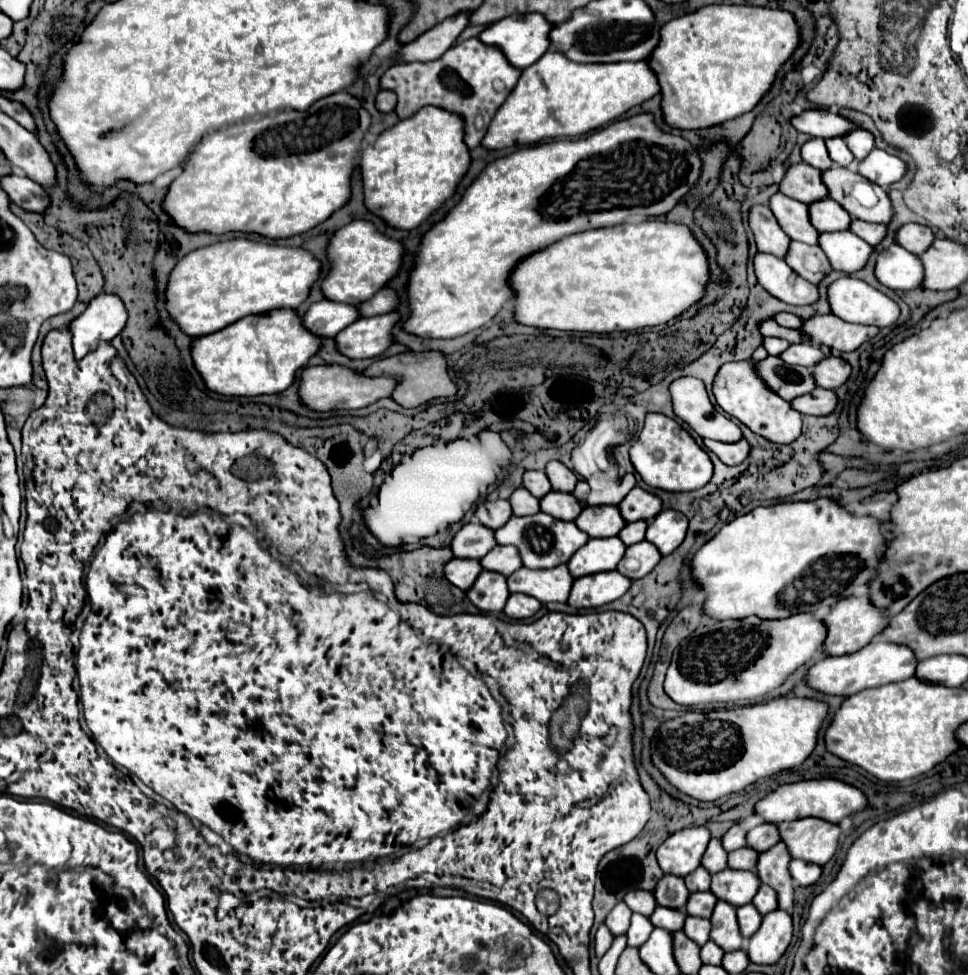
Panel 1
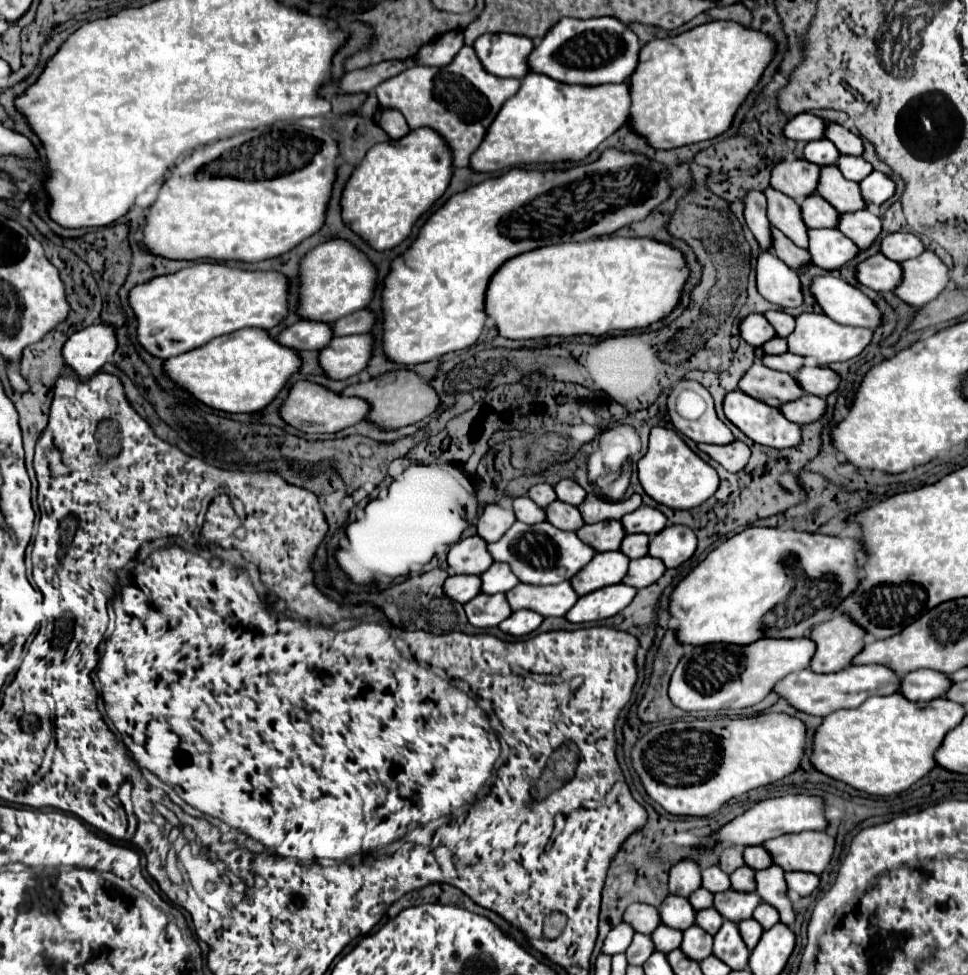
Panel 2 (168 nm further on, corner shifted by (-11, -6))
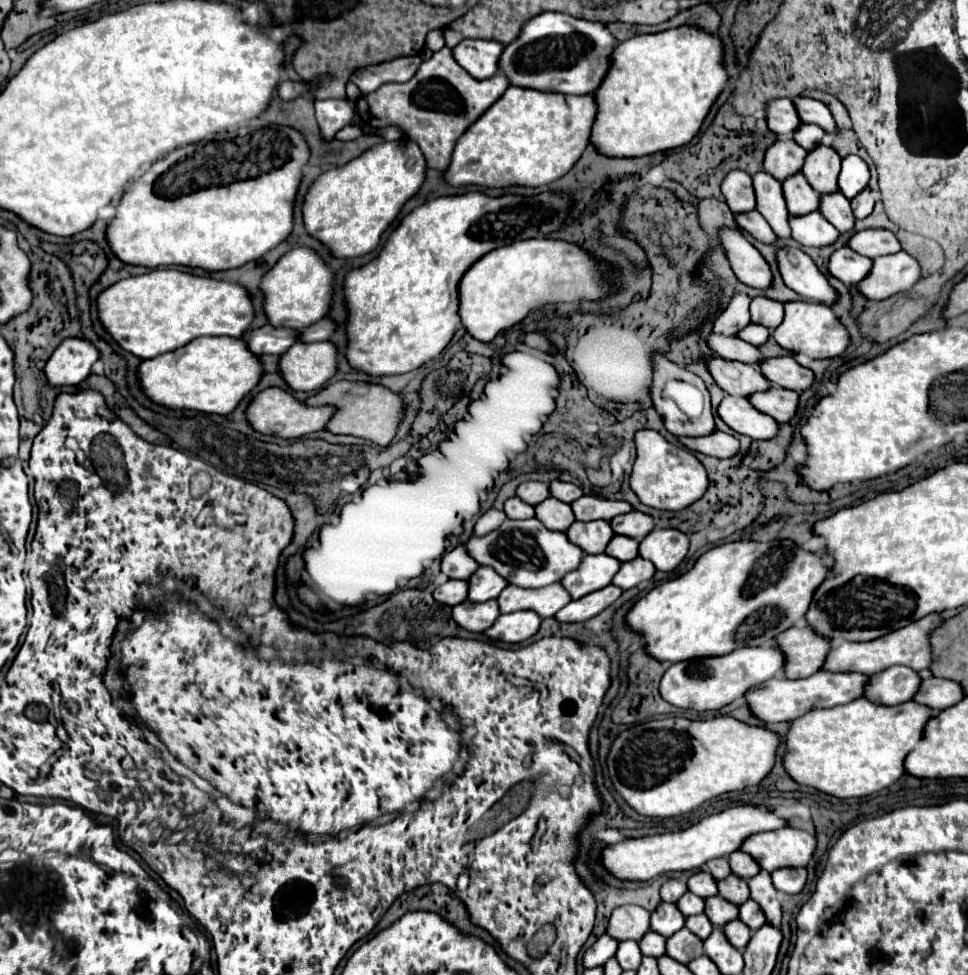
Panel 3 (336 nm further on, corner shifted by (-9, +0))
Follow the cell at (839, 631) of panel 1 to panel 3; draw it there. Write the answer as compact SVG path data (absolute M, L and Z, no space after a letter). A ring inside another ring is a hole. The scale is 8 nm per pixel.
M810 625L790 627L778 639L780 649L786 653L786 677L802 679L822 669L832 641L816 633Z

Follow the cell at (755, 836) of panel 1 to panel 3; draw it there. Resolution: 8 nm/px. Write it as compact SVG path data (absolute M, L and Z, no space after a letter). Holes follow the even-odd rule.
M740 849L734 851L734 853L728 857L728 861L730 861L732 873L734 873L734 875L740 875L742 879L750 879L750 877L754 877L754 875L760 871L760 865L756 863L756 859L750 857L748 853L740 851Z

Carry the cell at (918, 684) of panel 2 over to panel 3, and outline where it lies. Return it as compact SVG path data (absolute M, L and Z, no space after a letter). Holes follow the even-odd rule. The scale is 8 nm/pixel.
M904 665L888 667L888 671L882 671L880 675L872 675L868 681L868 699L876 699L876 703L904 703L912 699L920 689L920 675Z

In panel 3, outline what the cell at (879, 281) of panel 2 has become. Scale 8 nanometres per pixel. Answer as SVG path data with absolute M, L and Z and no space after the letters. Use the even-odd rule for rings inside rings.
M842 247L832 253L828 271L846 285L858 285L872 271L872 259L852 251L850 247Z

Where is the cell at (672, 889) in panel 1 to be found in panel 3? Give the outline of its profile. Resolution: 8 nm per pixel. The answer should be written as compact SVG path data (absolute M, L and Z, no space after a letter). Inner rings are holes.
M662 901L656 911L652 913L652 919L650 919L650 929L660 933L660 935L674 935L676 931L680 931L684 927L684 921L686 917L682 915L682 911L678 909L676 903L666 903Z

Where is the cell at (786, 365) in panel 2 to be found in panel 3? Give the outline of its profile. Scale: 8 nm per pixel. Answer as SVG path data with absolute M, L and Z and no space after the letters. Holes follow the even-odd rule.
M710 335L708 337L708 343L714 349L714 353L718 357L724 357L724 359L738 359L738 361L748 363L748 365L754 365L754 367L760 367L760 363L764 361L764 355L760 353L758 347L748 345L746 341L742 341L738 337Z

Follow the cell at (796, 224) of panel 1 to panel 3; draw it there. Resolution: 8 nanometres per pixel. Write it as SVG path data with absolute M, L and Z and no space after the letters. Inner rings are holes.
M760 171L756 173L754 189L756 189L756 209L762 213L762 217L770 223L770 227L776 231L778 237L790 239L790 213L786 207L786 199L782 193L782 183L776 181L772 175Z

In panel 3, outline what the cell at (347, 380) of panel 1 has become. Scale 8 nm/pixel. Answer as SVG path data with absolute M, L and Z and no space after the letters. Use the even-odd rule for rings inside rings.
M268 387L264 391L260 391L254 401L248 407L248 421L252 423L252 427L264 435L278 435L282 439L296 439L314 431L320 431L328 425L328 421L332 419L332 415L336 413L336 407L332 405L324 405L324 407L306 407L302 401L298 401L290 391L282 389L282 387Z

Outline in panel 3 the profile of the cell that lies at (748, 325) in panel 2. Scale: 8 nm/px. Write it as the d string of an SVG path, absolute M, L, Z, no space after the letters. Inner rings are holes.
M736 295L730 305L724 309L724 313L714 321L714 333L726 335L726 337L736 337L738 331L748 327L752 323L750 311L748 311L750 299L746 295Z

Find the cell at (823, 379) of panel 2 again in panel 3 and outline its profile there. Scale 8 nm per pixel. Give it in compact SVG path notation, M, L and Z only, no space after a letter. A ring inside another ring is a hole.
M794 357L766 359L764 375L774 383L792 391L804 391L814 385L814 371L796 363Z

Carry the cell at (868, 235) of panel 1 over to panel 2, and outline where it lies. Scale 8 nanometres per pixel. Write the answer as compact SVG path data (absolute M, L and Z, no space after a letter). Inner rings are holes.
M862 209L858 213L842 213L838 221L838 229L860 249L866 249L874 243L874 239L880 233L880 227L880 219L872 215L868 209Z

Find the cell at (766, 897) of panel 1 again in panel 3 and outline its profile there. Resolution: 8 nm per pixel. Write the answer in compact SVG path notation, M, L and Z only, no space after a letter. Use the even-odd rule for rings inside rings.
M748 899L744 905L740 905L740 915L738 915L744 923L748 923L748 927L752 927L752 931L760 929L766 923L764 911L760 909L760 905L752 899Z

